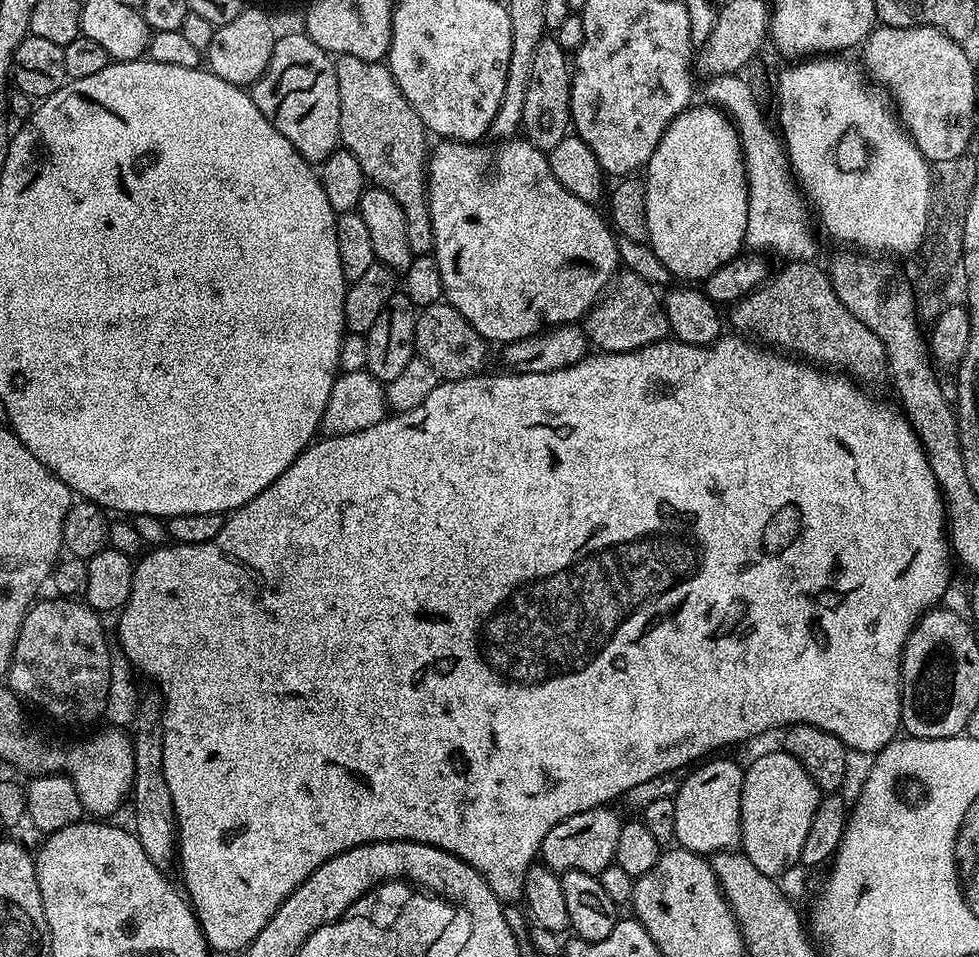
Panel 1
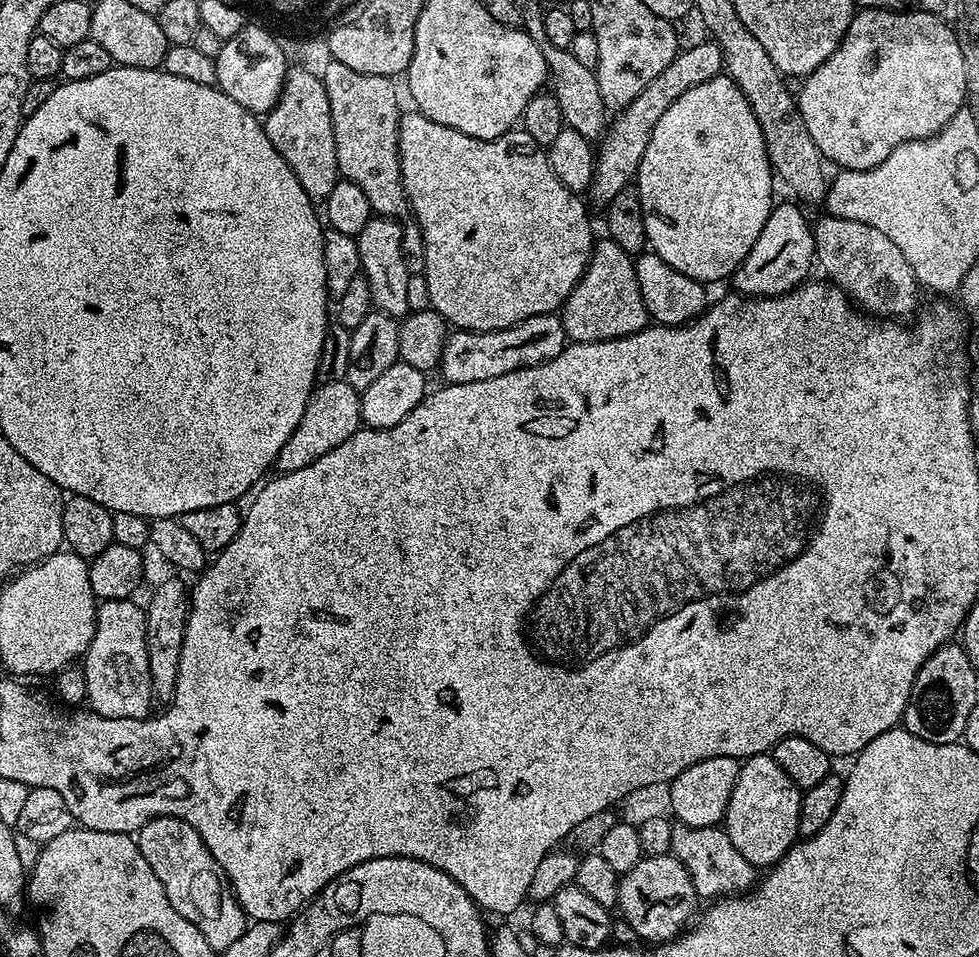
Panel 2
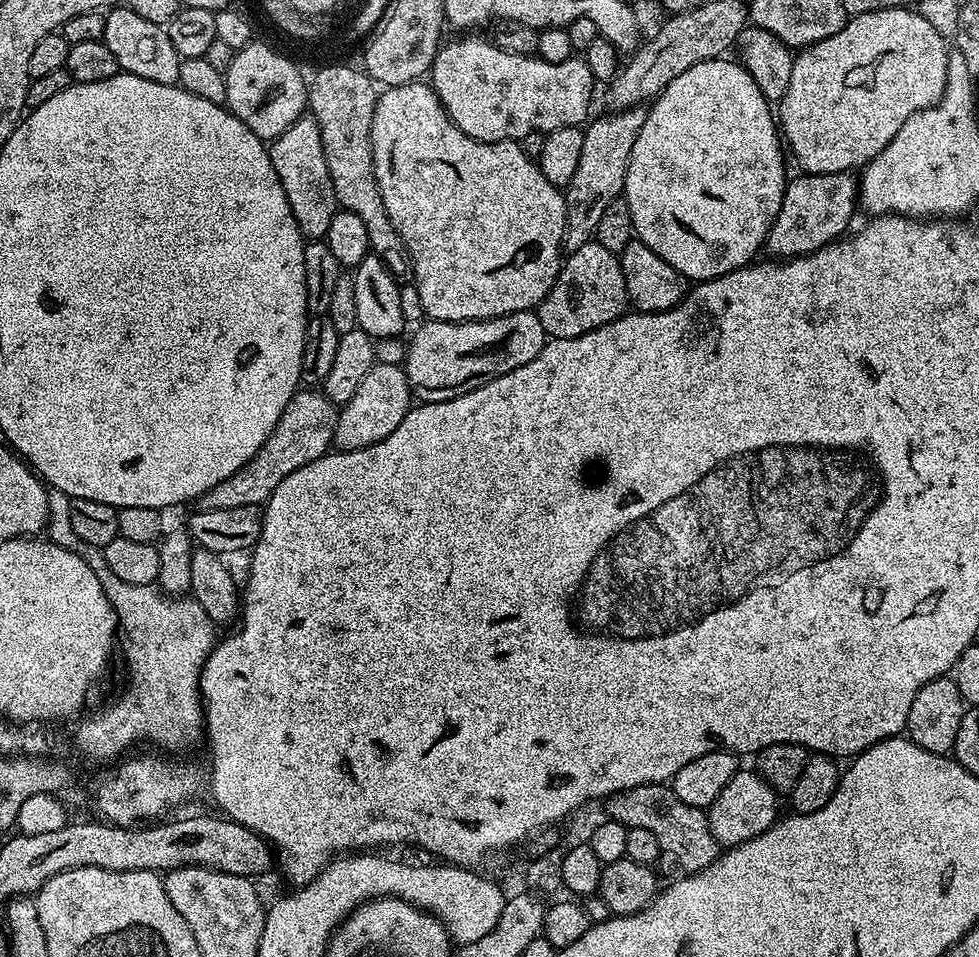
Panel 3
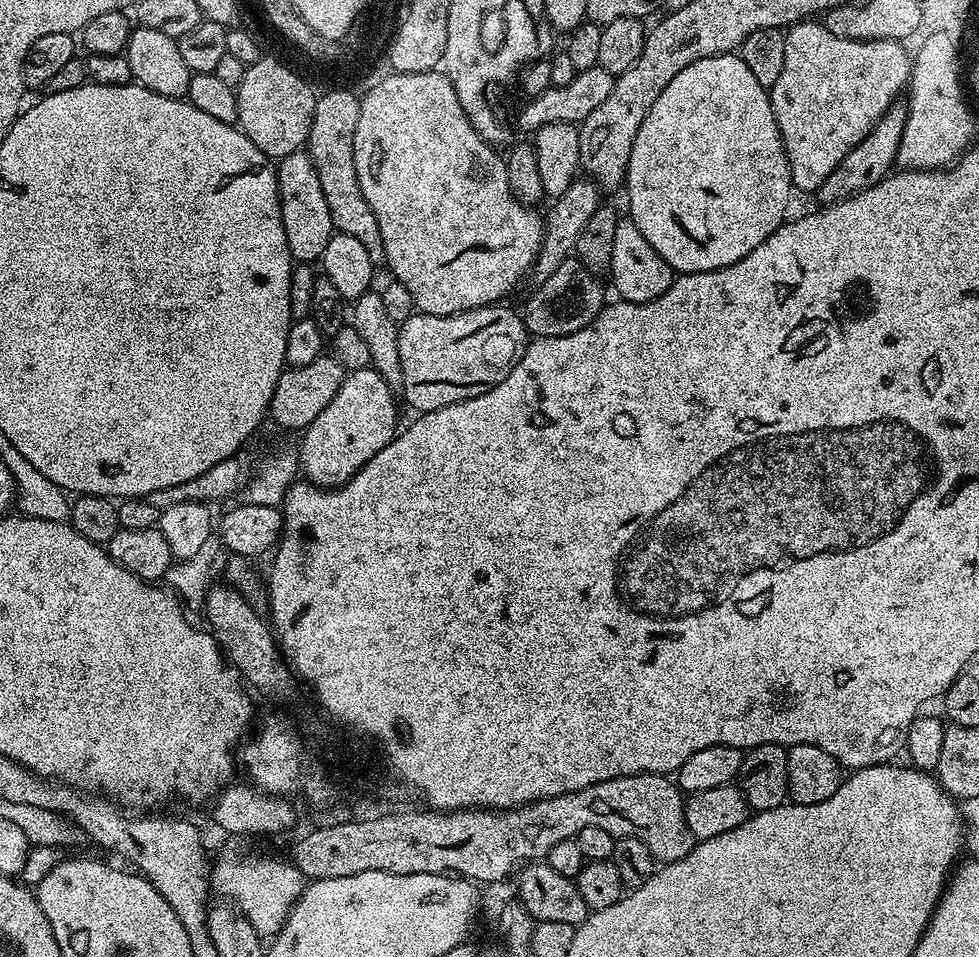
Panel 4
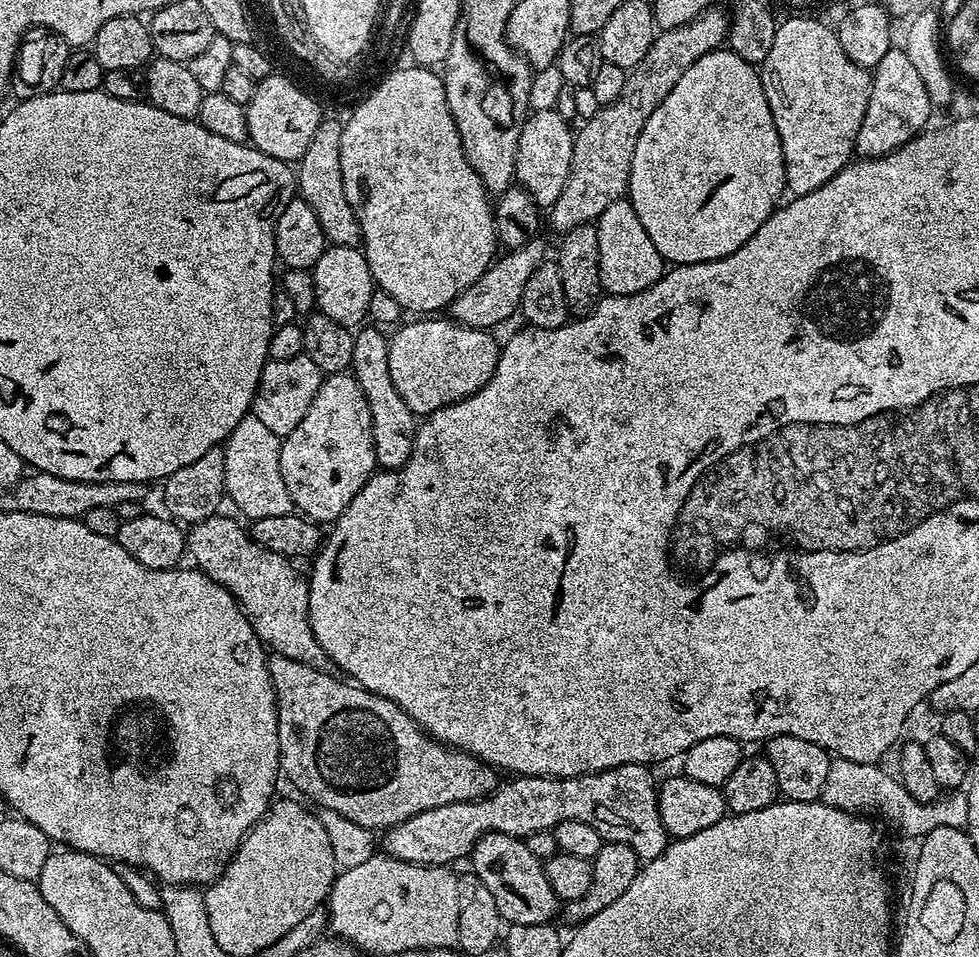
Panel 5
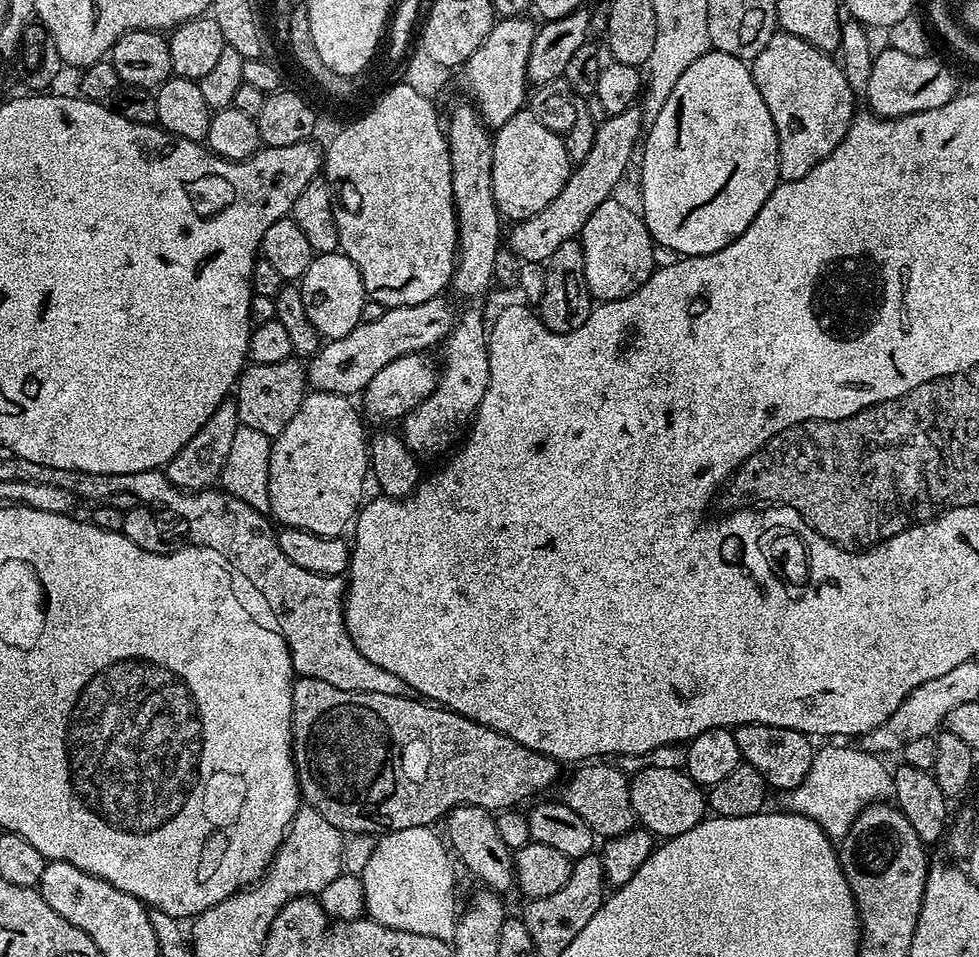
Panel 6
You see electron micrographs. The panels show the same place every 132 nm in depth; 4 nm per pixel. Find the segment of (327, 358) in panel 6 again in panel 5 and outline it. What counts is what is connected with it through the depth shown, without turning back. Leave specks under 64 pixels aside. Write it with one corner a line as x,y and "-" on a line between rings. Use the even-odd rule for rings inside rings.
537,238
526,242
524,248
505,251
503,255
493,260
491,266
482,274
482,278
474,282
474,286
466,286
466,290
462,290
458,298
454,298
450,305
451,319
462,326
496,330
499,324
506,323
512,315
515,317
520,311
522,290
526,290
530,274
534,274
534,270
538,270
538,266
543,264
549,255
548,248
542,240

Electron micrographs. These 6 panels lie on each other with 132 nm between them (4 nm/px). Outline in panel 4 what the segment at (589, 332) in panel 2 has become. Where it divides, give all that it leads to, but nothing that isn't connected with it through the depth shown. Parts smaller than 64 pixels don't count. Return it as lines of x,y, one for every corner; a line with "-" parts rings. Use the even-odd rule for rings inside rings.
569,258
546,278
546,282
535,285
528,305
522,308
524,324
533,337
565,336
582,330
602,311
606,303
604,288
597,277
589,272
579,260

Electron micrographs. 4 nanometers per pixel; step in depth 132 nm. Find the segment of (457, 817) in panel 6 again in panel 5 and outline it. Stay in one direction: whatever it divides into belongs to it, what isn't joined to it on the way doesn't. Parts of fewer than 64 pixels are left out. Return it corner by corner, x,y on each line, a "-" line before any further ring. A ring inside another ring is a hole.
487,832
470,853
471,869
488,887
501,919
509,925
540,925
555,919
560,901
546,879
543,861
531,853
525,839

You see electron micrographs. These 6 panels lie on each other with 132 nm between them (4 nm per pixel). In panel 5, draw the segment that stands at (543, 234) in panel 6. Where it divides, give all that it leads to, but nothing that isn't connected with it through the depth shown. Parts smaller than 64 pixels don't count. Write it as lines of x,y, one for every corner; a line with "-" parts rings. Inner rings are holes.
719,6
707,8
698,18
677,28
663,29
655,37
646,56
628,72
622,94
612,104
597,107
596,113
575,133
570,145
570,174
558,202
547,209
546,220
552,223
556,234
569,232
574,226
593,223
610,206
627,193
630,178
630,162
634,162
634,146
638,146
638,134
646,126
646,118
658,110
662,98
674,90
674,82
690,70
698,58
717,51
728,39
729,17

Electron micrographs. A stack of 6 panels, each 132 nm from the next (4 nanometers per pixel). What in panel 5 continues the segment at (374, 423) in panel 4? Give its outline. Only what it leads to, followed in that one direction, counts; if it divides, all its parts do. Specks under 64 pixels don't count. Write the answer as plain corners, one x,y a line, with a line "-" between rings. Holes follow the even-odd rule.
347,371
336,372
332,375
325,375
322,386
318,390
318,394
314,394
314,402
310,402
310,410
306,410
306,418
302,418
302,422
298,422
298,426
294,426
294,430
290,430
288,436
283,437
281,444
281,474
282,480
286,484
290,498
292,499
292,507
297,513
303,514
309,520
321,525
331,525
346,510
346,506
350,506
350,502
354,498
354,494
358,494
358,490
362,490
362,486
377,471
376,455
374,454
374,438
372,437
372,419
370,418
370,406
366,406
366,394
362,390
362,386
358,386
355,376

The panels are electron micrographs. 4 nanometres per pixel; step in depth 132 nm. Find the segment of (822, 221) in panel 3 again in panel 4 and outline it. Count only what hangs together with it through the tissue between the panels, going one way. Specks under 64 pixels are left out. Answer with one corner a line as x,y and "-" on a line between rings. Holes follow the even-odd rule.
907,103
891,104
886,114
882,114
882,118
874,126
874,130
870,130
870,134
866,134
866,138
862,138
862,142
851,148
846,158
842,158
842,162
838,162
834,170
830,170
830,178
826,178
826,182
822,182
818,189
818,197
820,196
821,200
819,203
824,206
839,204
840,201
885,180
896,164
898,146
902,142
902,130
906,130
907,118

